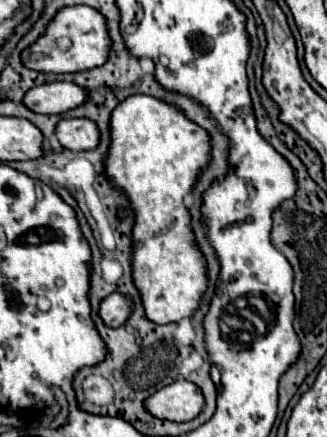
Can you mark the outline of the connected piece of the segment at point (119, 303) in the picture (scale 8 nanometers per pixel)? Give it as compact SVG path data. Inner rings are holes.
M109 294L103 302L101 302L101 308L99 308L99 314L101 318L105 320L107 326L111 328L117 328L121 324L127 322L127 318L131 316L133 312L133 300L129 296L123 296L123 294Z

